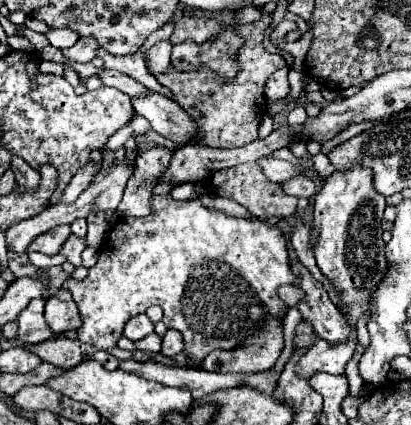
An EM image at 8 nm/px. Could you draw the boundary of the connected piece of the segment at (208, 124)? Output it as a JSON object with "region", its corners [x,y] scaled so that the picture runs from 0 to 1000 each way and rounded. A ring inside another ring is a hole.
{"region":[[[640,38],[630,52],[616,52],[616,56],[562,61],[567,75],[596,94],[591,113],[582,113],[577,122],[582,169],[562,193],[528,179],[513,160],[440,169],[411,155],[416,169],[377,179],[392,202],[416,212],[421,235],[470,278],[479,320],[465,329],[465,339],[489,339],[513,348],[582,348],[625,329],[625,301],[650,264],[640,202],[669,165],[698,155],[689,132],[659,127],[640,108],[640,75],[655,61],[655,52],[659,52],[659,38]]]}

